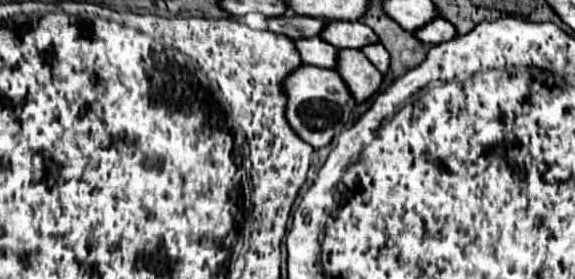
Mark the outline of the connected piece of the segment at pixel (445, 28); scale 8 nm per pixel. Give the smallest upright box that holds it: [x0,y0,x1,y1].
[414,17,456,45]

